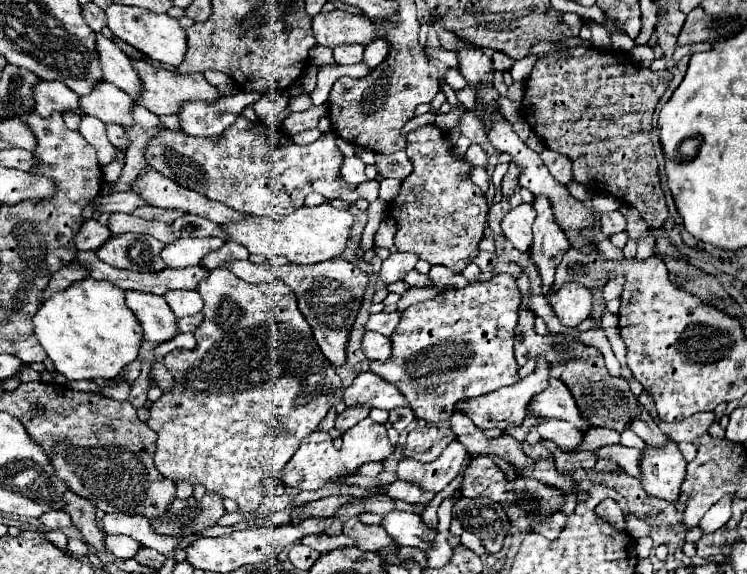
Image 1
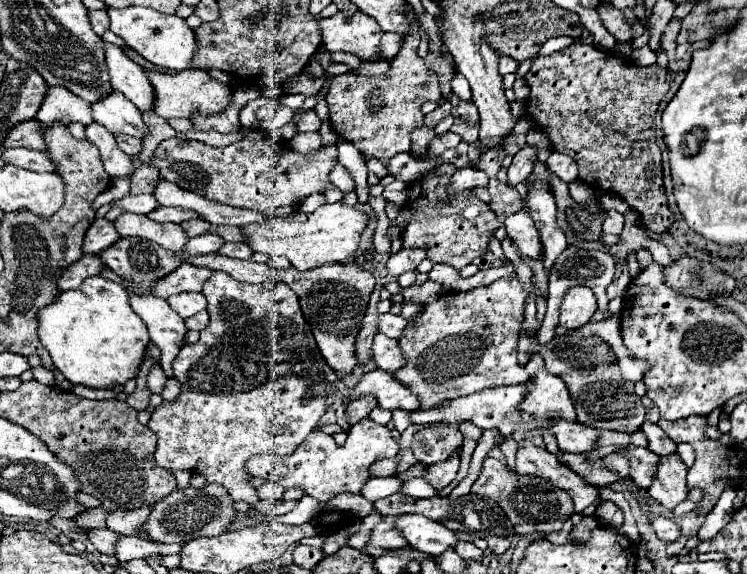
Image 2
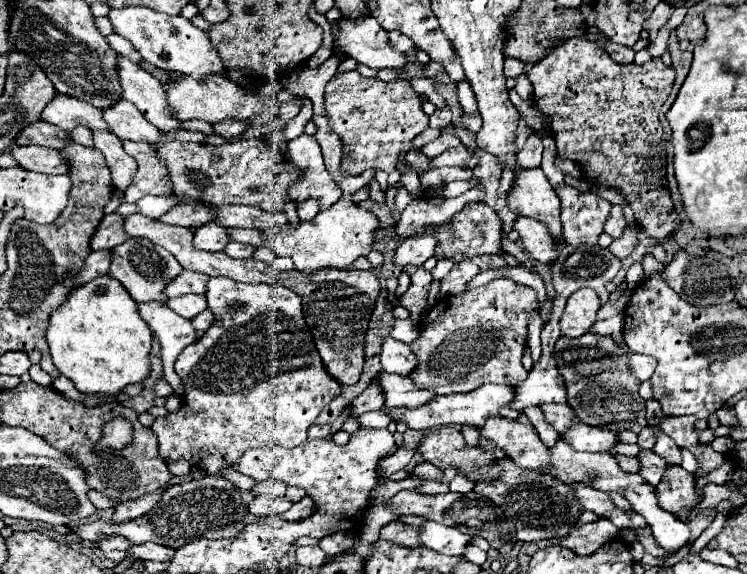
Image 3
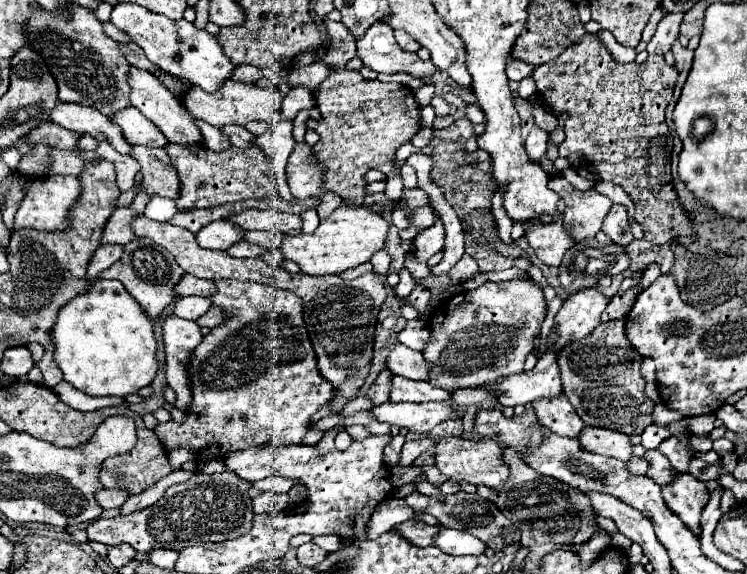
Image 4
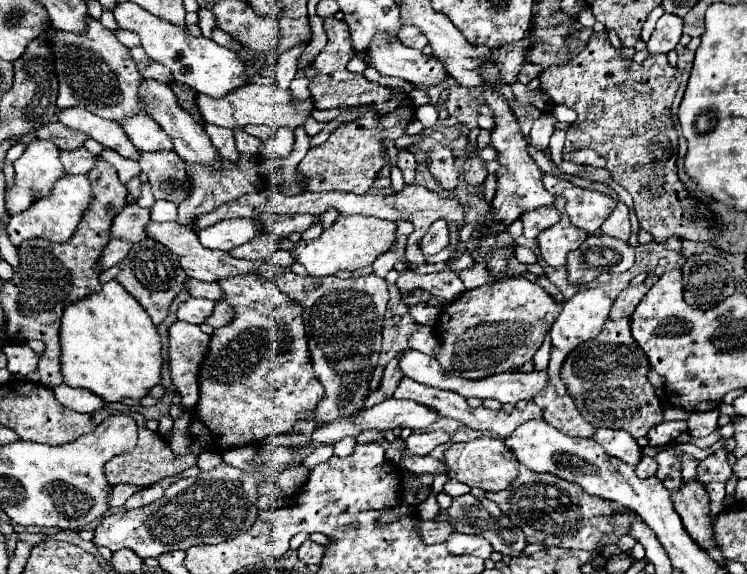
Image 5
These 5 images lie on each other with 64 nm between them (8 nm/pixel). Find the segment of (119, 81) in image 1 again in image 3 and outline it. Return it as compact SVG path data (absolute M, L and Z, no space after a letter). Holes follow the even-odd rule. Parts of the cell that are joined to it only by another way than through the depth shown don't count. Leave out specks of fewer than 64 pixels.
M118 56L118 76L124 88L124 98L132 102L160 132L182 130L182 120L170 112L162 84L140 64Z

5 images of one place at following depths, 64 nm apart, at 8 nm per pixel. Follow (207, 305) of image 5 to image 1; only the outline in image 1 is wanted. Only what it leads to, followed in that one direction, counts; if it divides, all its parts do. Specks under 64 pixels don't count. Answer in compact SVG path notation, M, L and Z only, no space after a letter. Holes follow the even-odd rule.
M194 290L168 292L164 298L166 298L168 306L172 308L172 312L174 312L178 318L198 314L198 312L204 308L204 300L202 300L202 296L200 296L198 292L194 292Z

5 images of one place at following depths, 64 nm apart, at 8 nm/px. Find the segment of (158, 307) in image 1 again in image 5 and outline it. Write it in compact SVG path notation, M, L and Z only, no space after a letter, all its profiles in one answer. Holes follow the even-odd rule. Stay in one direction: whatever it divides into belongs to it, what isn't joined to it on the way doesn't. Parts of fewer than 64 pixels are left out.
M174 322L170 326L170 370L172 382L182 396L182 406L196 406L200 398L198 374L208 352L210 336L200 326Z

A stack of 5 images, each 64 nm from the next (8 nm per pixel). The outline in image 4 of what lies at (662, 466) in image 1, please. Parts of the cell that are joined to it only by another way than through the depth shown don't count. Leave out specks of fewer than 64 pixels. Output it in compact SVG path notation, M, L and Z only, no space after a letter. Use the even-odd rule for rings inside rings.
M676 474L674 482L664 488L664 500L668 508L688 526L692 534L700 538L702 526L700 516L708 504L708 488L704 482L698 482L692 474Z

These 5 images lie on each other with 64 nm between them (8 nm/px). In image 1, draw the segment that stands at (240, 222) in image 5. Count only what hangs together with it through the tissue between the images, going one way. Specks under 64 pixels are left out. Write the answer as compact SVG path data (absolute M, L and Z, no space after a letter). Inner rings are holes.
M182 238L176 244L168 244L162 252L168 268L186 268L196 266L212 250L224 244L222 238Z

